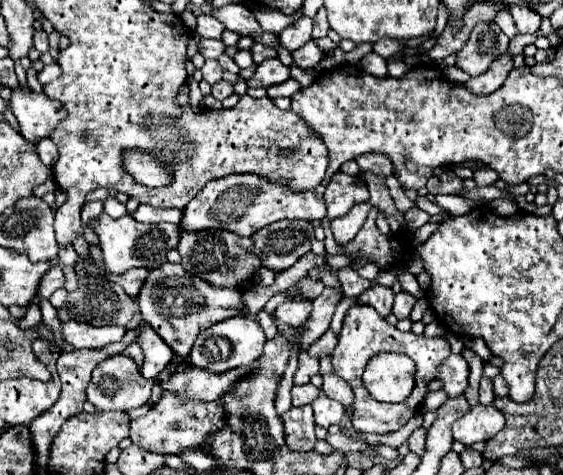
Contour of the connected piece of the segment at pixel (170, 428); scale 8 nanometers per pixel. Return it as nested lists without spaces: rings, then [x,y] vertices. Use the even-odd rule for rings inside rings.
[[[164,392],[162,398],[150,412],[138,420],[130,422],[130,440],[156,454],[176,454],[180,456],[188,448],[206,450],[206,438],[226,426],[226,412],[216,402],[200,402],[200,400],[182,400],[176,394]]]

